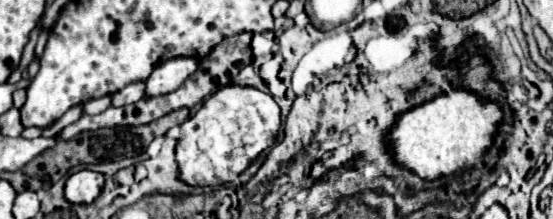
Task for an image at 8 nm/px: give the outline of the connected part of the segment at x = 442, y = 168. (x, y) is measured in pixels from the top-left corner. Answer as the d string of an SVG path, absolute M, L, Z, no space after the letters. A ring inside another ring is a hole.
M450 90L448 94L400 116L388 140L398 164L418 172L418 176L426 180L434 180L476 166L484 158L484 150L492 144L492 134L500 118L502 112L496 104L482 102L470 92Z

